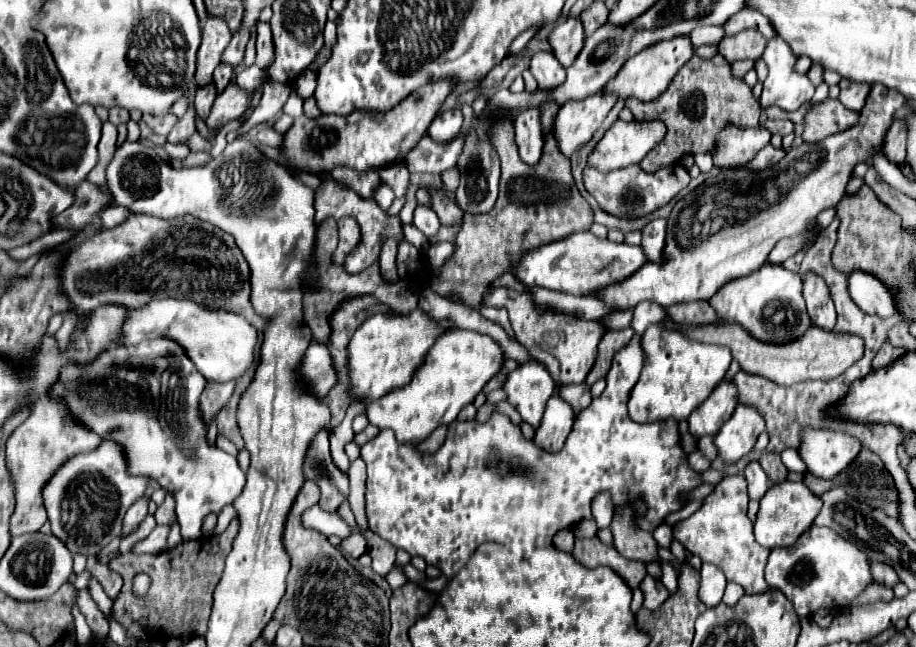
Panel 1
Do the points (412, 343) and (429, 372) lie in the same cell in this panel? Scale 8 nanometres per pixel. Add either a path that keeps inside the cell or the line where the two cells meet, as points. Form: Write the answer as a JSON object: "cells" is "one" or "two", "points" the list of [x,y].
{"cells":"two","points":[[394,390],[395,388],[405,387],[407,384],[410,384],[411,378],[423,363],[423,360],[425,360],[427,352],[444,333],[450,330]]}

